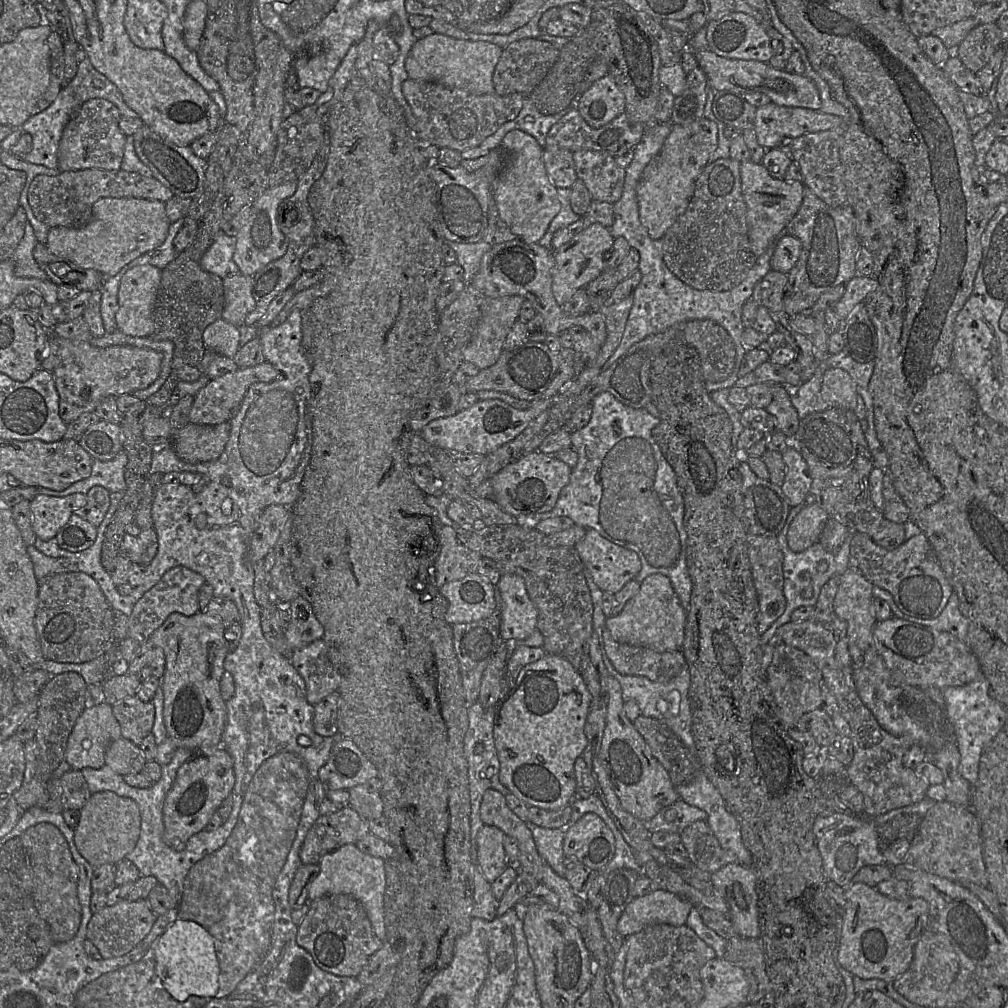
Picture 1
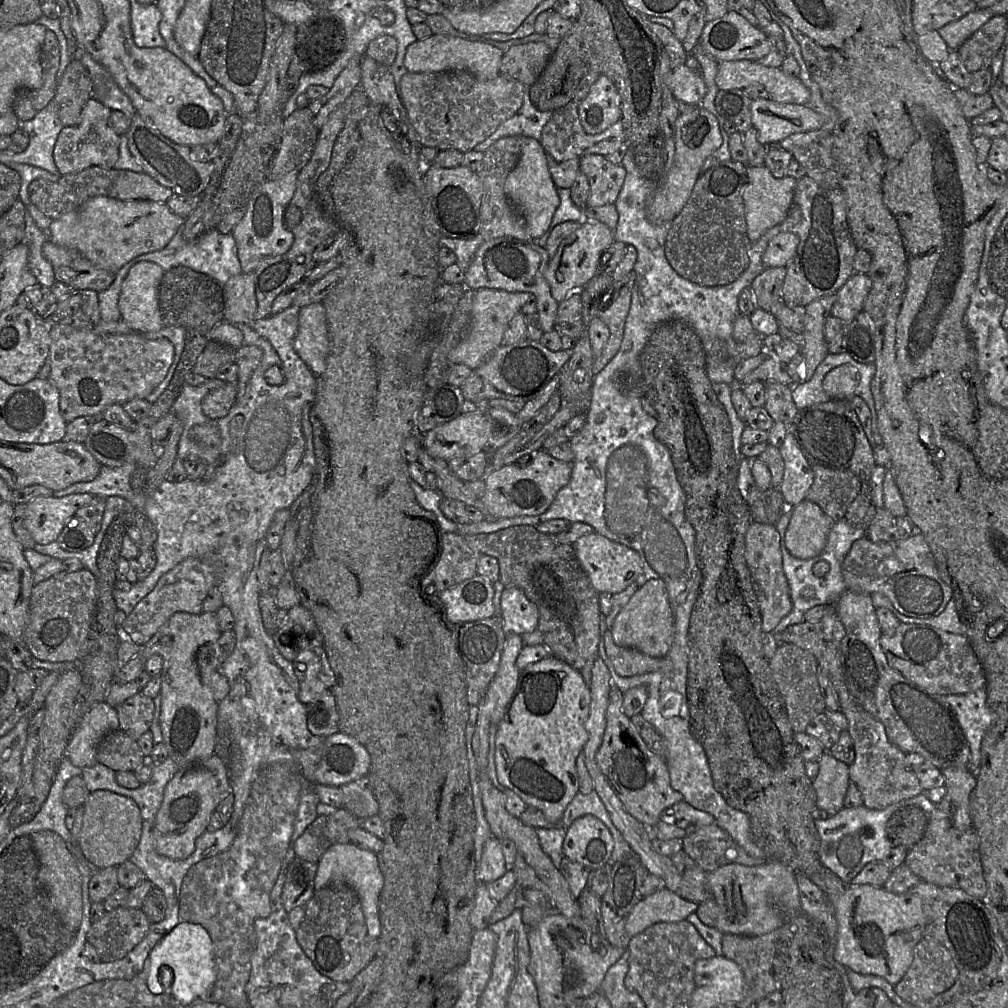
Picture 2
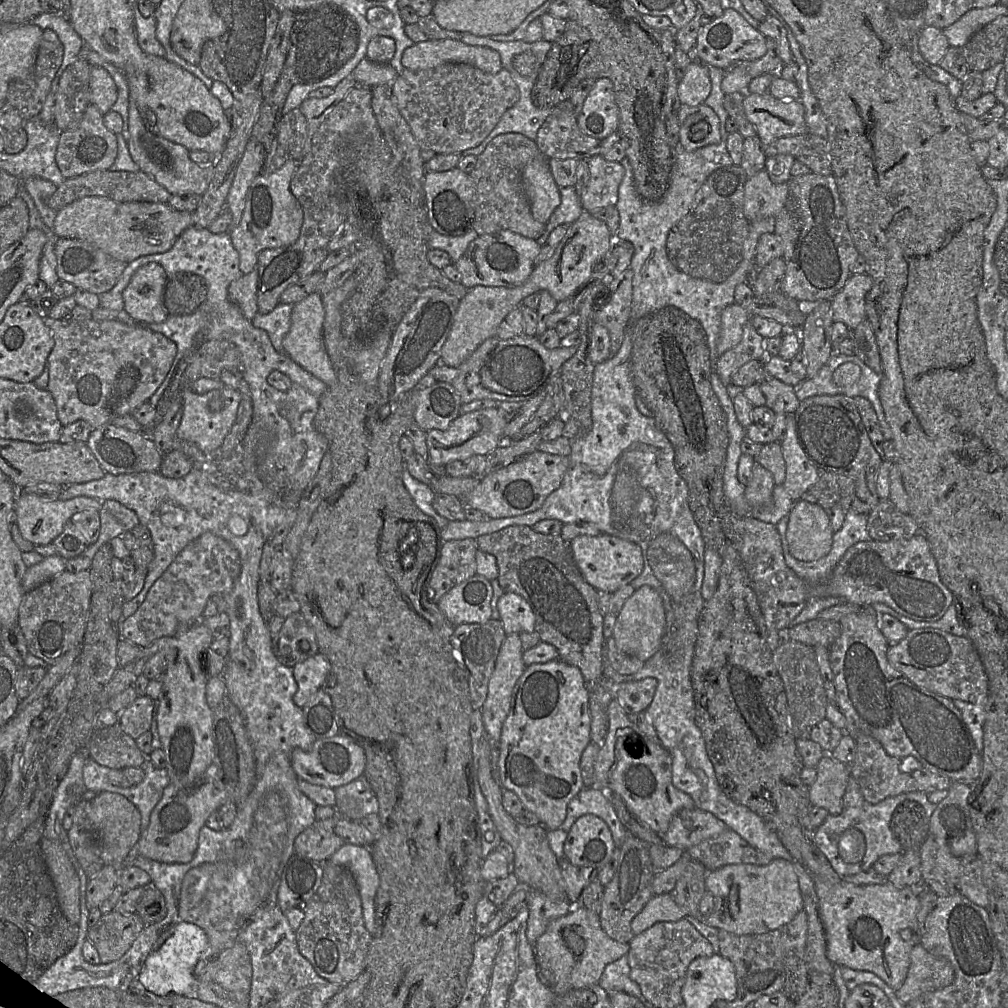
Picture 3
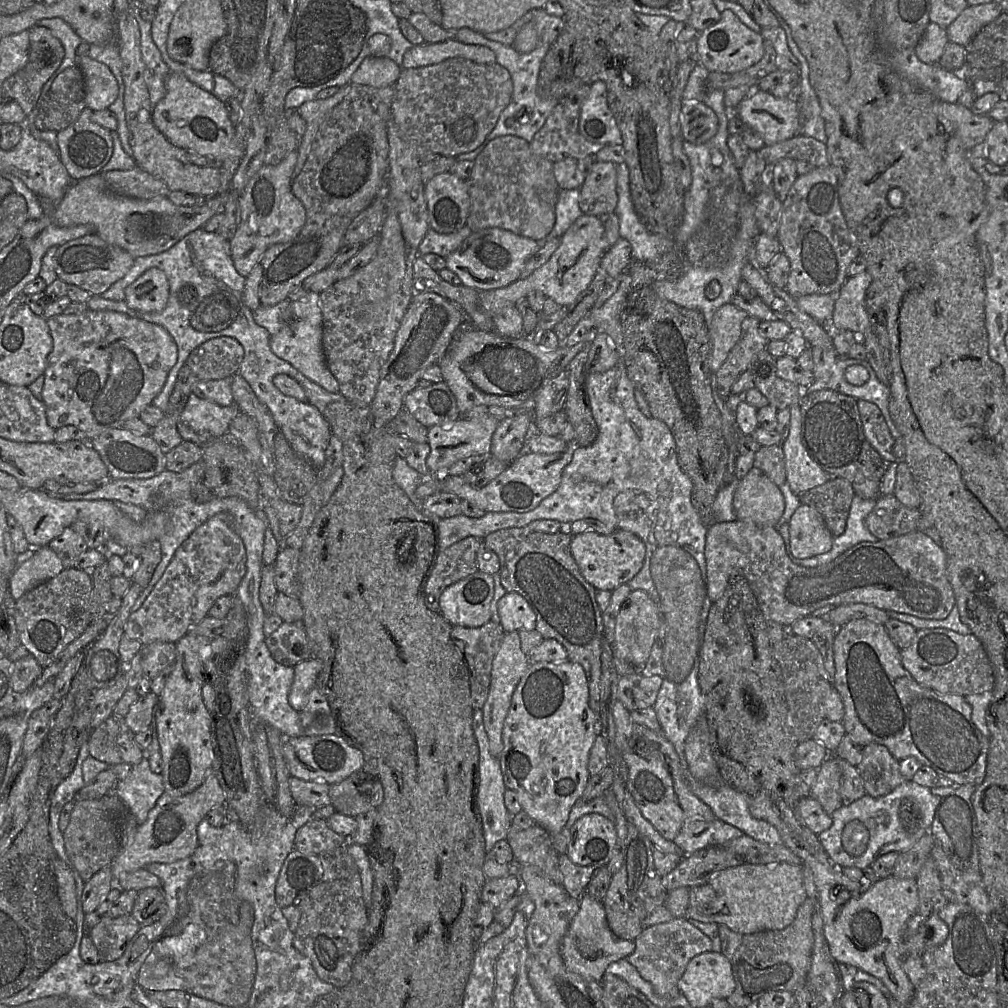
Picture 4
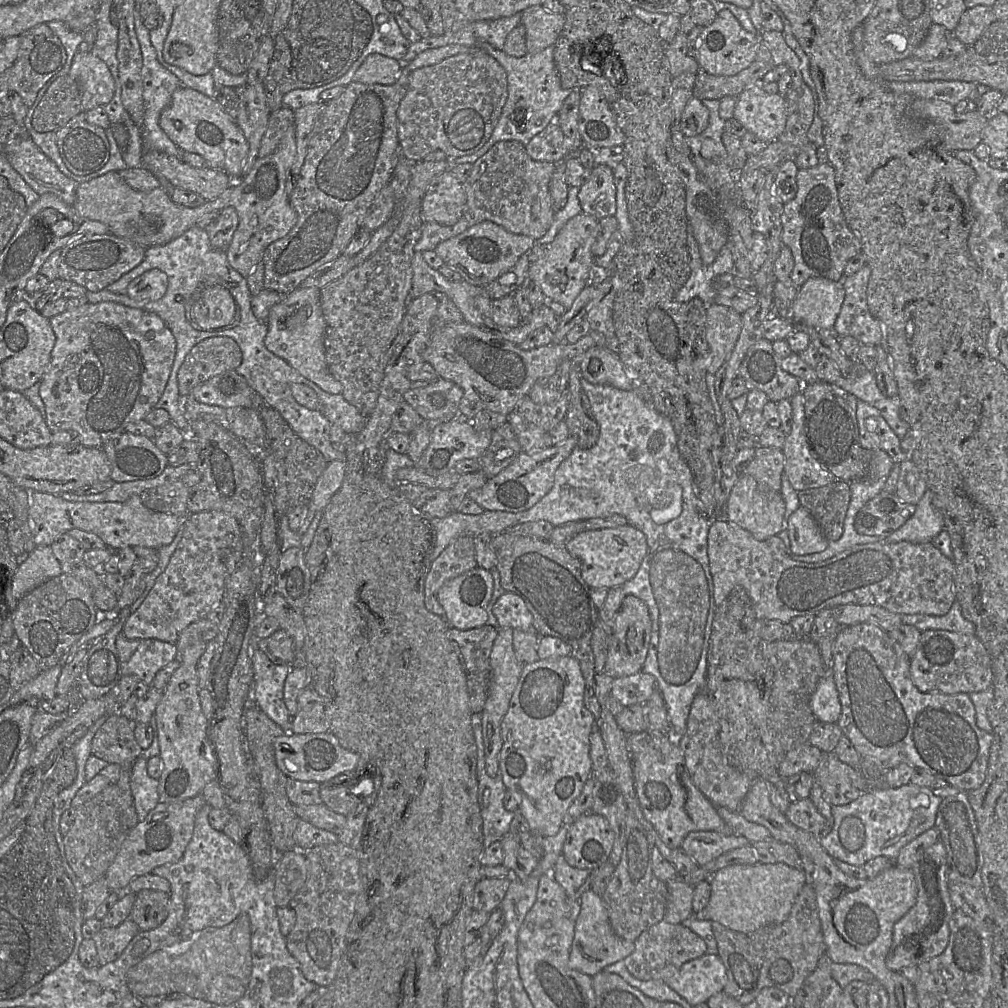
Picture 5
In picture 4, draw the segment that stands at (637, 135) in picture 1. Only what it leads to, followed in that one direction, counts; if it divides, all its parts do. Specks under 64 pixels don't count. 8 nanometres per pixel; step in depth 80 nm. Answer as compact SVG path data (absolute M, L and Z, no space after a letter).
M563 102L555 106L542 128L534 135L530 146L533 153L551 162L595 156L604 147L603 144L588 141L578 131L571 131Z

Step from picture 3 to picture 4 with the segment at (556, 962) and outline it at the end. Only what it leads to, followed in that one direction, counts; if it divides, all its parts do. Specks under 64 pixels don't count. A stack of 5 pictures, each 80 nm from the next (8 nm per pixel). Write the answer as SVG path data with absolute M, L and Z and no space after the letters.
M584 894L579 902L579 911L572 919L569 929L561 941L561 957L568 971L586 979L601 982L607 966L631 955L635 950L635 943L614 935L608 925L602 902L588 894Z

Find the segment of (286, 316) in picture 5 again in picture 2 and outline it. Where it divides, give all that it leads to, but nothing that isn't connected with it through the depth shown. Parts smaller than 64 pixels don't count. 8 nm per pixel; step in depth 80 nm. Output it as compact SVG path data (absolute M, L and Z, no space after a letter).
M322 302L312 303L299 309L294 349L316 376L325 371L329 336Z

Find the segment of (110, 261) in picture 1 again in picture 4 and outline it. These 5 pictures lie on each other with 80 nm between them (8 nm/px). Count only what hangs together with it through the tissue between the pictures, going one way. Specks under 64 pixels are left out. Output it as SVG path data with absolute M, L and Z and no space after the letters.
M100 173L74 181L61 201L55 205L54 221L60 227L91 225L106 242L116 245L134 258L159 254L202 226L215 214L224 211L228 192L216 195L200 206L177 206L167 197L139 199L117 195L108 190Z

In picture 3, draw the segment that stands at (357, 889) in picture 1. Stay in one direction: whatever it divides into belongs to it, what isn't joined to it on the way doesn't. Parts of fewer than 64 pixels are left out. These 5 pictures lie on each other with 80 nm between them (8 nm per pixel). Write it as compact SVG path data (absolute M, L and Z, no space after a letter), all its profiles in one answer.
M344 843L328 861L334 865L345 866L353 873L361 897L365 927L374 936L377 929L375 896L380 877L369 846Z

